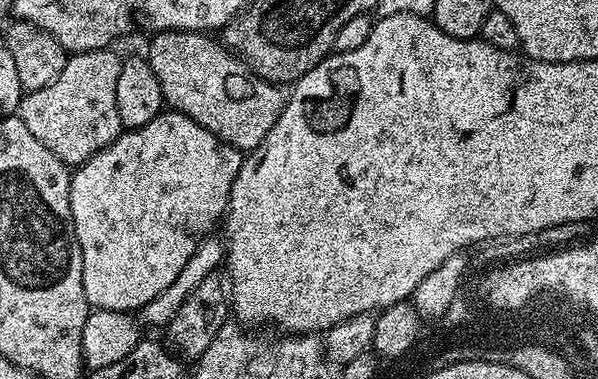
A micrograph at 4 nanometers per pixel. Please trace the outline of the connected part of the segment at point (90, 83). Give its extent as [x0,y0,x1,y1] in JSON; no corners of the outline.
[18,47,122,167]

